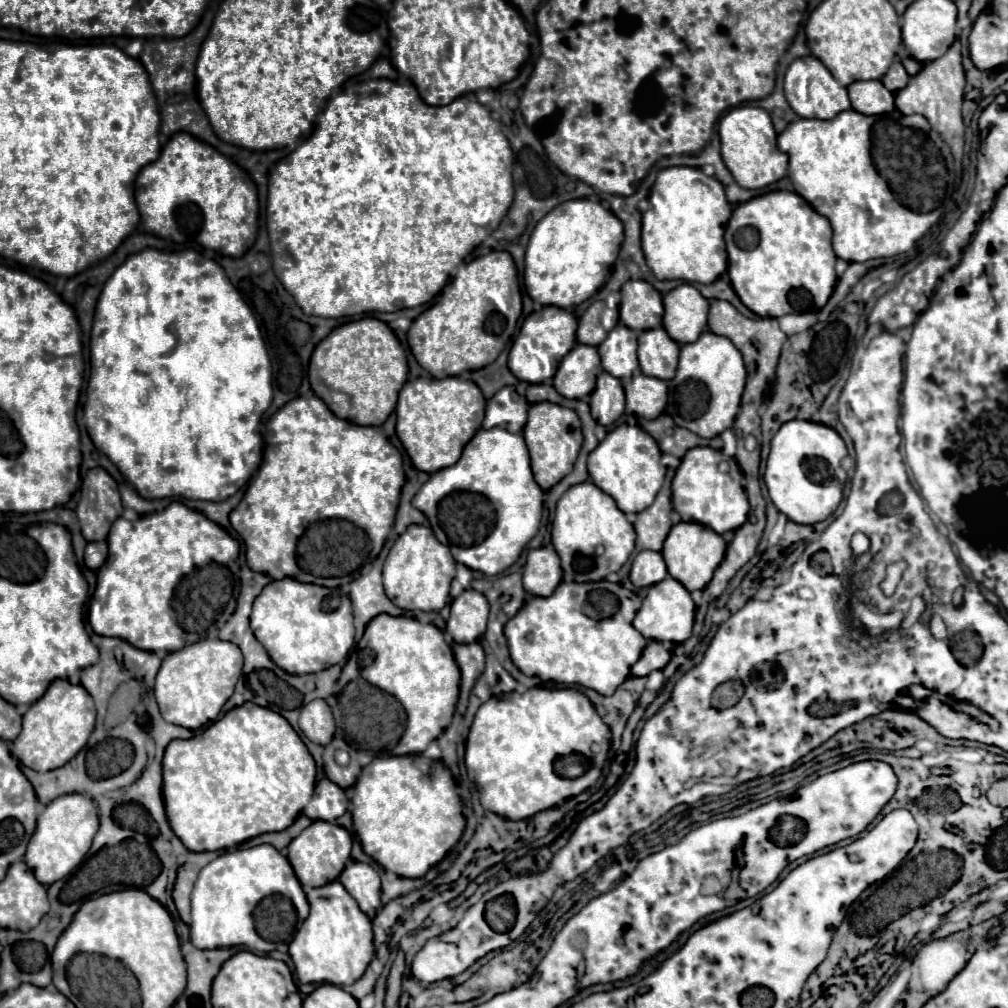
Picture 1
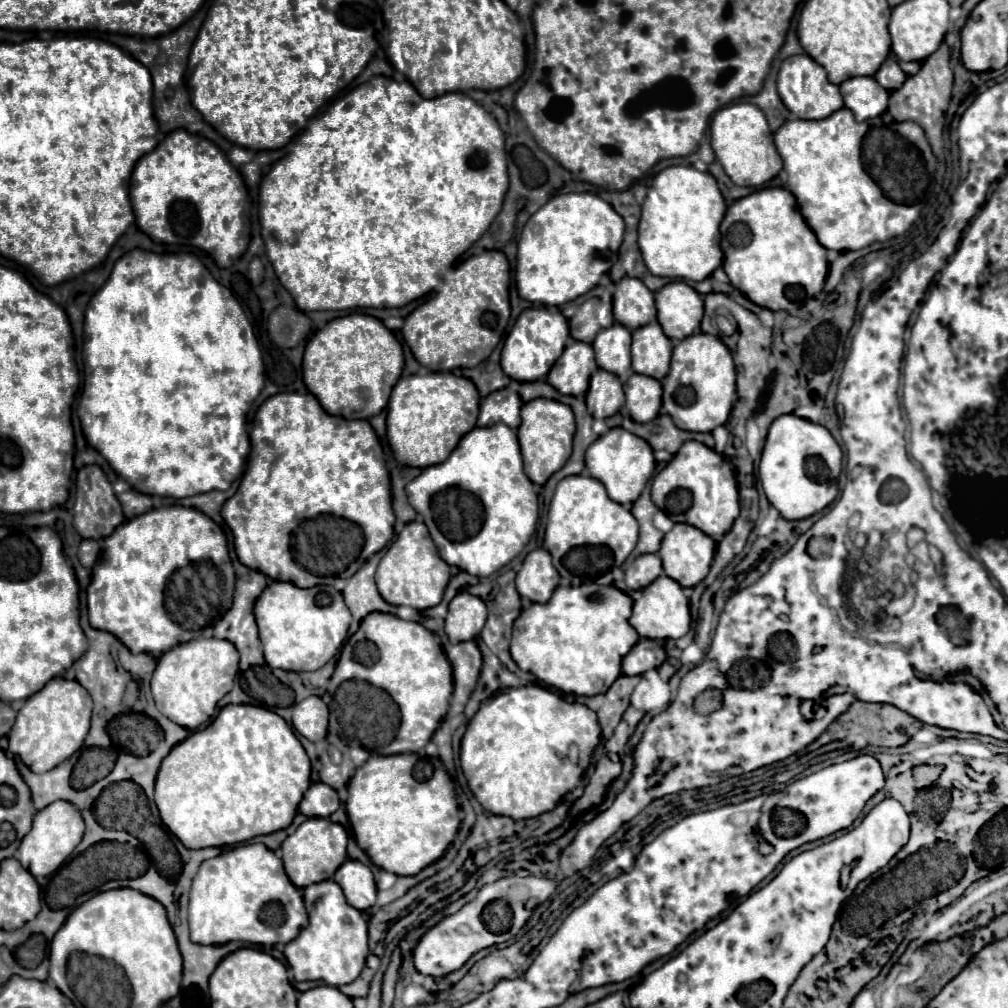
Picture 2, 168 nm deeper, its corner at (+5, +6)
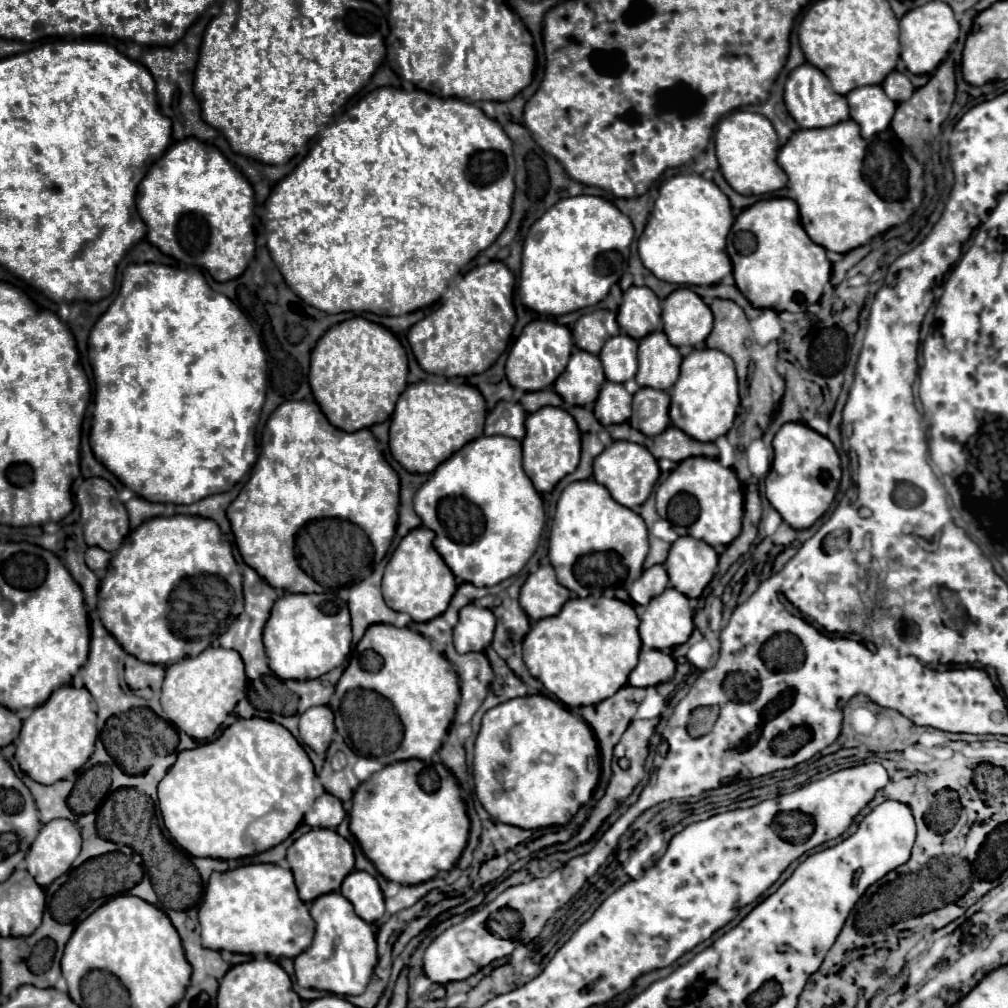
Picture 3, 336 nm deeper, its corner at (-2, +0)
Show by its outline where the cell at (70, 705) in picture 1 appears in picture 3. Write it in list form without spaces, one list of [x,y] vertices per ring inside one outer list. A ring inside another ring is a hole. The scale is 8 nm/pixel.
[[[62,686],[54,690],[54,694],[44,702],[42,706],[34,708],[30,718],[24,720],[22,730],[16,744],[16,762],[20,764],[20,770],[26,772],[30,778],[34,778],[40,784],[52,784],[58,780],[64,780],[72,776],[94,752],[94,742],[98,740],[98,728],[96,726],[96,706],[94,698],[86,688],[74,688],[74,686]]]

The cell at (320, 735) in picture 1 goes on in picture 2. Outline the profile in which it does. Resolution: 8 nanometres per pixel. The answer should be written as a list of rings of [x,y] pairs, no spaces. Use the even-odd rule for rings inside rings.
[[[309,696],[293,706],[293,726],[309,742],[319,742],[327,736],[327,704],[319,696]]]

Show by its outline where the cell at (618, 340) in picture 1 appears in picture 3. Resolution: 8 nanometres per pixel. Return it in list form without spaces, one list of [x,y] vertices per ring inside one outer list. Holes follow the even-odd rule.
[[[618,334],[610,338],[602,352],[598,354],[604,366],[604,374],[610,382],[626,382],[634,378],[638,362],[636,362],[638,342],[626,334]]]

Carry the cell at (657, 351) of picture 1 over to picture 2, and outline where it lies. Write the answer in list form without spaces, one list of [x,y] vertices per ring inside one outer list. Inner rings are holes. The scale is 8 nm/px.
[[[657,322],[637,328],[633,332],[631,356],[633,356],[633,370],[661,380],[669,372],[669,362],[673,351],[673,342],[663,334]]]

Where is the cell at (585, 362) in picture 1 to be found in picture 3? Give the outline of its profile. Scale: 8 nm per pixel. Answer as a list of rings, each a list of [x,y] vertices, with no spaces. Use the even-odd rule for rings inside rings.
[[[576,350],[570,356],[566,370],[554,382],[554,390],[562,394],[568,404],[586,406],[598,398],[598,390],[604,380],[600,358],[596,354]]]

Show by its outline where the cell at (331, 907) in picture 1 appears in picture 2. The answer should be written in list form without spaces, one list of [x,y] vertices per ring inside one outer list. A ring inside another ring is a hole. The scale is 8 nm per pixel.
[[[335,880],[311,884],[303,894],[305,908],[309,914],[309,926],[285,946],[285,958],[293,970],[293,978],[301,980],[323,980],[329,986],[343,986],[353,982],[369,956],[367,946],[367,920],[363,912],[351,908],[343,896],[343,890]]]

